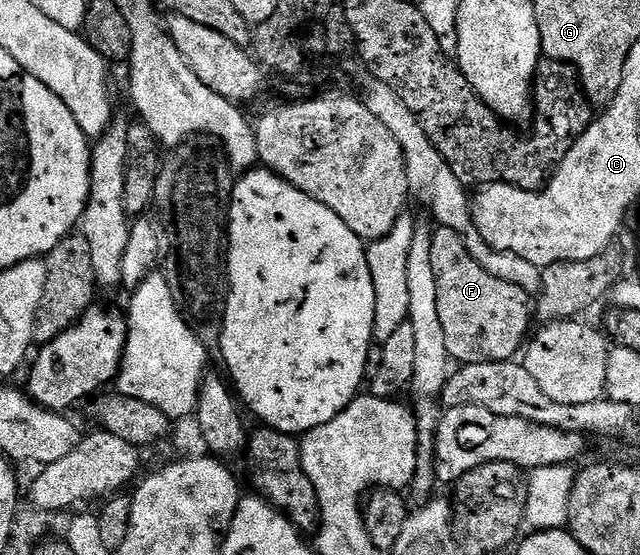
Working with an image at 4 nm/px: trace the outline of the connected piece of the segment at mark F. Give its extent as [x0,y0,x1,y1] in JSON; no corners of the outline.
[431,226,535,366]

